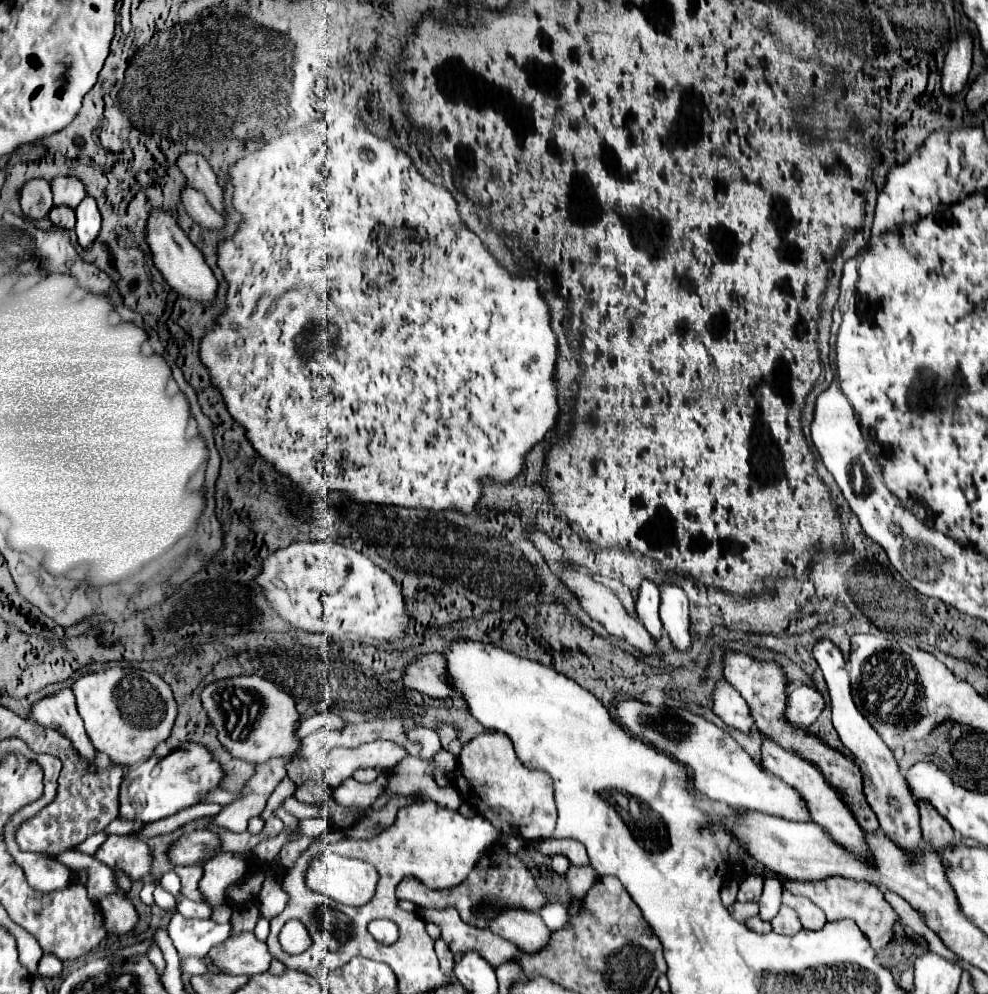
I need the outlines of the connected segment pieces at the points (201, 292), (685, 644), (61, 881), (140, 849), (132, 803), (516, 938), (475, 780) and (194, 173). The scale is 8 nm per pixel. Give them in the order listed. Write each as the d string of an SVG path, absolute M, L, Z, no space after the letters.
M155 210L149 218L149 234L147 234L147 242L153 250L153 260L155 266L161 270L161 274L165 276L165 282L183 298L195 300L201 306L207 306L209 302L213 302L215 294L217 294L217 278L213 274L213 270L205 264L203 254L189 242L189 238L183 234L183 230L177 226L175 218L169 212L163 210Z
M661 584L661 622L665 634L679 652L689 652L693 638L689 634L689 602L685 592L675 584Z
M17 842L13 844L13 856L15 862L19 862L19 866L25 870L29 886L37 892L53 892L71 884L71 868L55 858L23 852L19 850Z
M109 836L95 852L95 858L111 868L125 870L133 880L149 876L153 864L151 848L137 836Z
M187 742L187 746L181 746L177 750L173 750L167 756L153 756L147 762L139 764L137 768L133 768L129 772L129 776L123 780L121 784L121 794L119 794L119 802L121 802L121 816L123 820L143 820L143 822L155 822L161 818L167 818L171 814L177 814L179 810L197 806L209 792L217 790L221 786L221 782L225 780L225 770L221 768L219 760L213 758L213 754L209 754L209 750L205 750L205 746L197 746L195 742Z
M501 910L493 922L489 922L489 930L511 940L527 954L541 952L553 934L533 910Z
M483 732L463 746L453 784L461 796L503 834L533 840L549 838L555 830L557 808L553 798L553 780L545 772L525 768L513 750L513 742L509 742L501 732Z
M183 154L179 160L177 160L177 166L179 170L185 174L189 186L193 186L195 190L203 192L205 198L209 200L209 204L223 216L227 216L227 210L223 206L223 188L219 186L217 182L217 176L215 172L211 170L209 162L199 156L199 154Z

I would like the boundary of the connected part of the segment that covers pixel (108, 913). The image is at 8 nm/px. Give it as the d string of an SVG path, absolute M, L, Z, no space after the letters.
M113 894L107 901L101 901L99 907L102 910L105 930L109 930L109 934L125 934L133 930L133 926L139 922L137 908L125 894Z

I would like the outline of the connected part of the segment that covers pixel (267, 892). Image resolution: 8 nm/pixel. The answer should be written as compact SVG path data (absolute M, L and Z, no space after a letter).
M265 880L257 896L261 916L265 916L267 920L279 916L285 910L287 900L289 900L289 894L285 894L283 886L277 880Z

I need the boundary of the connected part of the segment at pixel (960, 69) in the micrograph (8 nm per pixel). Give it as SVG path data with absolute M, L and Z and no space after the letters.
M959 36L951 48L949 54L945 56L945 66L941 70L941 86L943 86L943 94L945 96L955 96L959 94L969 78L969 70L971 70L971 36Z

